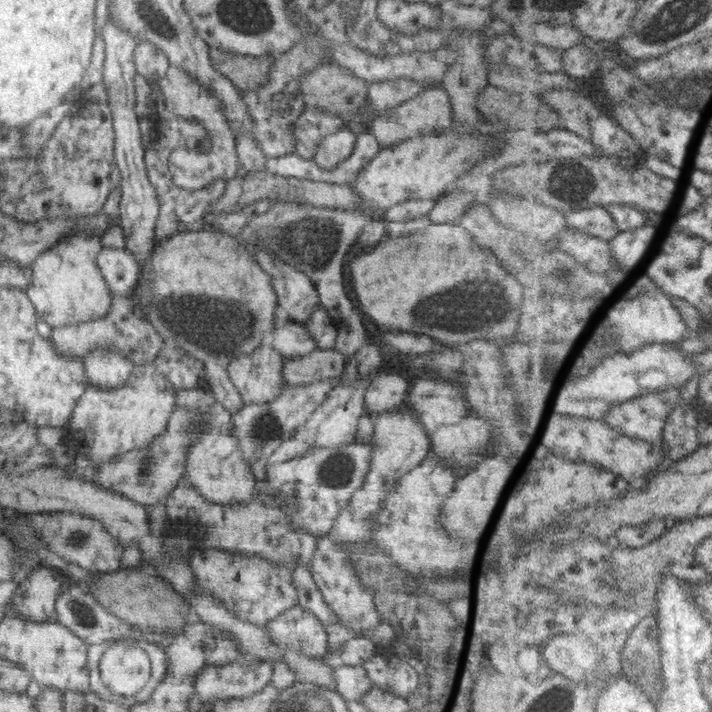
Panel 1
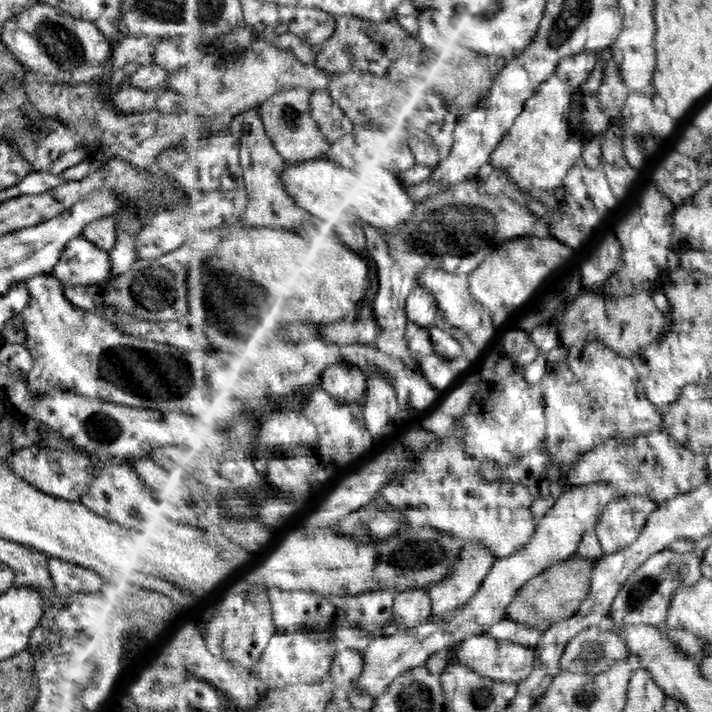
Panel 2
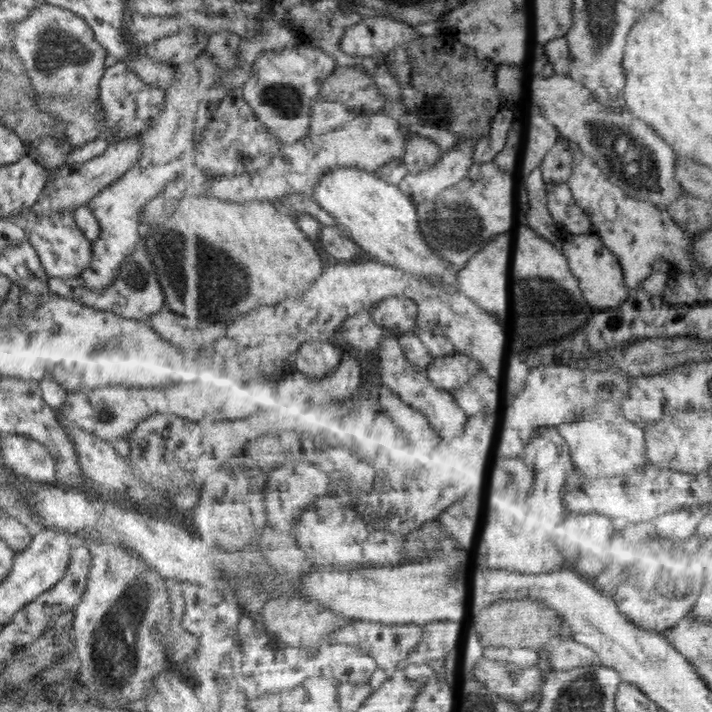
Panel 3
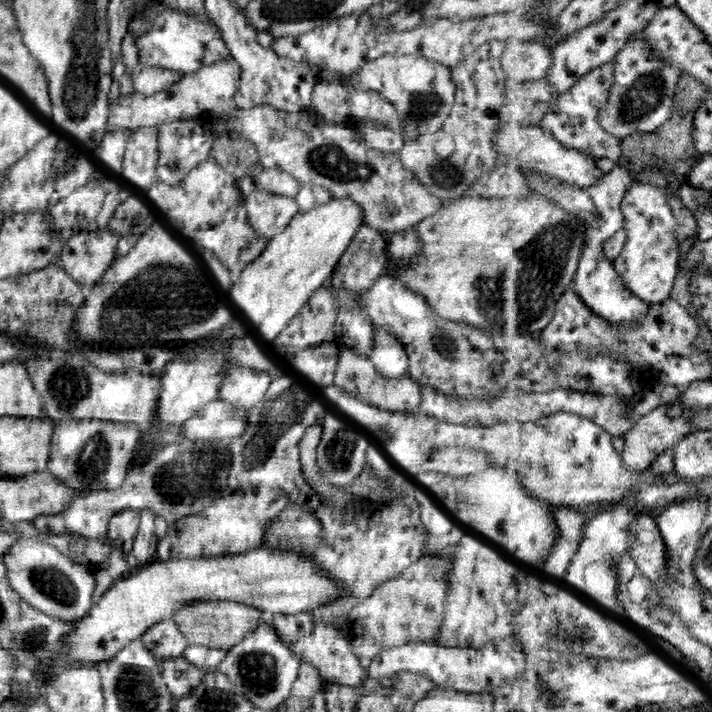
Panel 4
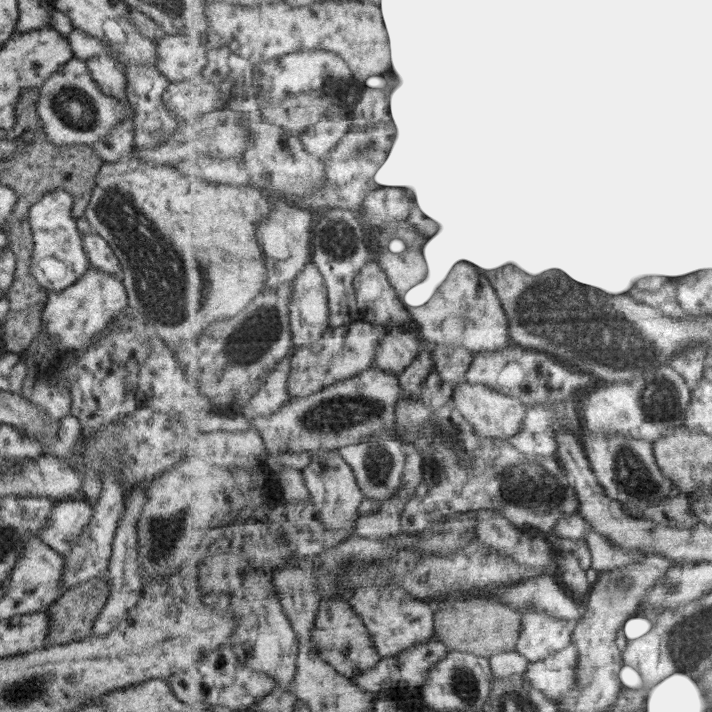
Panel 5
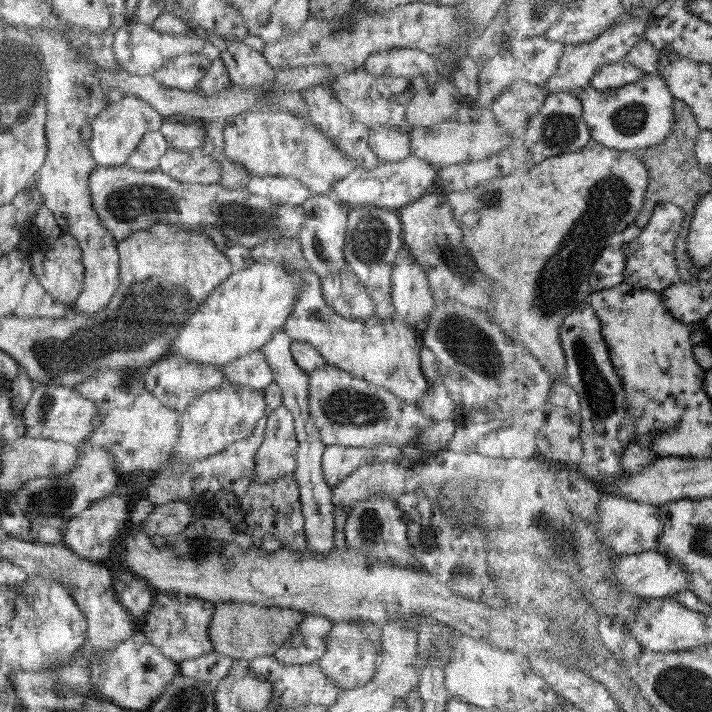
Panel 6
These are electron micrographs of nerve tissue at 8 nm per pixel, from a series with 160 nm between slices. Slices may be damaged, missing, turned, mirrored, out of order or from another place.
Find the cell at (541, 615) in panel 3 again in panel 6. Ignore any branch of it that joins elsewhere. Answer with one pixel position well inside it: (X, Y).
(240, 632)

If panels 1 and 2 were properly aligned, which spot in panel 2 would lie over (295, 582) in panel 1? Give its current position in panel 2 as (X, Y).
(419, 558)

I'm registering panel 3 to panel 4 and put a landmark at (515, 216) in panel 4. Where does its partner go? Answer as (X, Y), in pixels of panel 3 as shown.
(185, 204)

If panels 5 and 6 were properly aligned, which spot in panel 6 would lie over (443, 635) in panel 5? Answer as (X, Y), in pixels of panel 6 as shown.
(268, 635)

